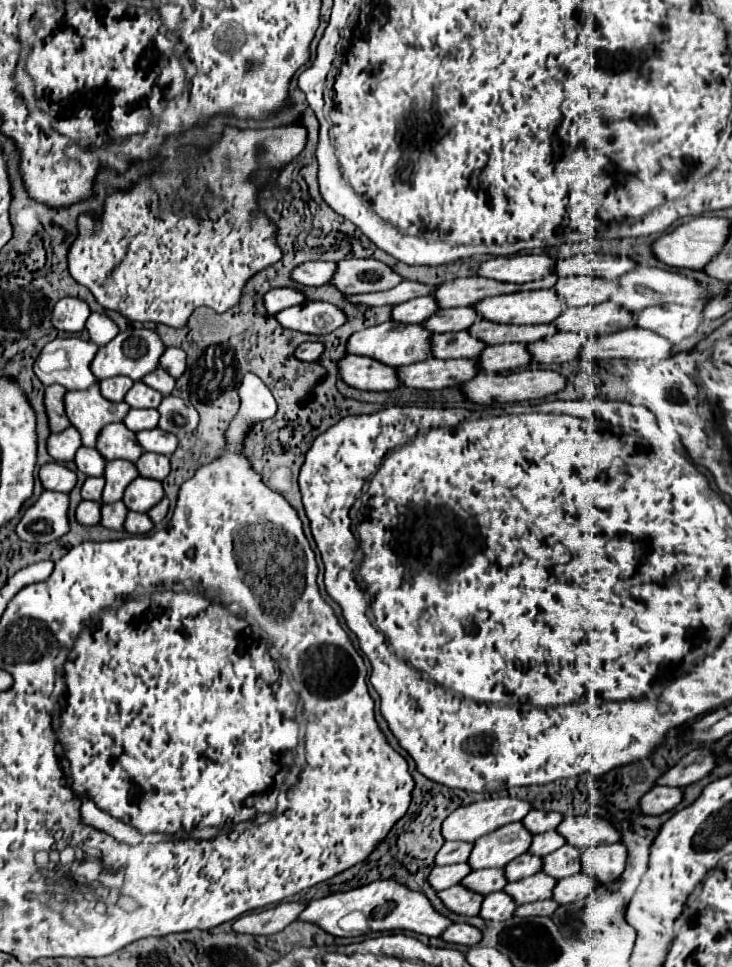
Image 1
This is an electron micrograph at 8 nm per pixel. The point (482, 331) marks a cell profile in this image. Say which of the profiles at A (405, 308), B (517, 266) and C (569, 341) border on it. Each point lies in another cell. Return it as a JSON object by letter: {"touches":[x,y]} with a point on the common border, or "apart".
{"A":"apart","B":"apart","C":{"touches":[541,338]}}

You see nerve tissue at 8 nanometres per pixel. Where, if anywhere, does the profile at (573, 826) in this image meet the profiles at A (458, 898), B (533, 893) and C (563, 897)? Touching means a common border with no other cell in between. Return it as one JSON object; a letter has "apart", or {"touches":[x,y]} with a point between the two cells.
{"A":"apart","B":"apart","C":"apart"}

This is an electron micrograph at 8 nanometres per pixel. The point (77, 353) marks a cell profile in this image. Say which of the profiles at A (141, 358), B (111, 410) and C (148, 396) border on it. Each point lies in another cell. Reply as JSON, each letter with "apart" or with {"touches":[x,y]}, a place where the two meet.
{"A":{"touches":[89,366]},"B":{"touches":[82,389]},"C":"apart"}

